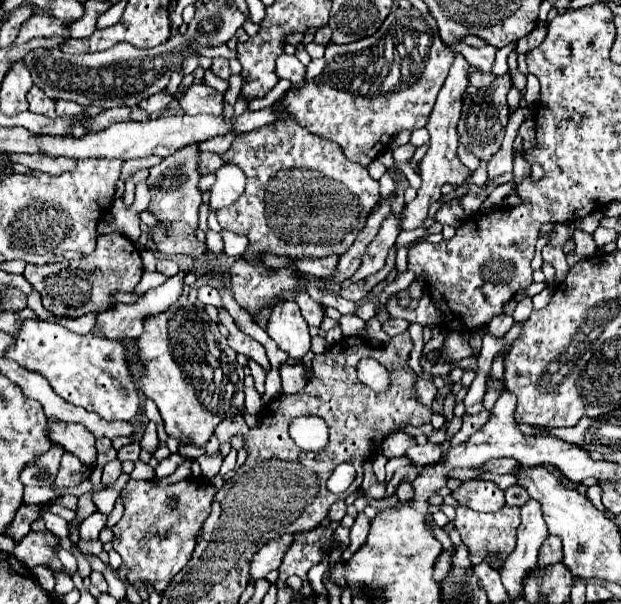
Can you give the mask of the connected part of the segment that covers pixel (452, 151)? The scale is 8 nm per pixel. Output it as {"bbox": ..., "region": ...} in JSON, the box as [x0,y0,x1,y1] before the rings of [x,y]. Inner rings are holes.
{"bbox":[401,54,473,230],"region":[[[457,54],[455,62],[449,70],[449,76],[437,96],[435,108],[429,116],[427,122],[427,130],[431,134],[429,140],[429,150],[425,154],[425,158],[421,160],[421,188],[419,194],[413,202],[409,202],[405,206],[405,222],[401,222],[401,230],[415,230],[419,228],[425,218],[427,218],[427,210],[433,202],[437,202],[441,198],[441,186],[443,184],[457,184],[457,186],[469,186],[469,190],[473,190],[473,180],[471,180],[471,170],[467,166],[461,164],[459,156],[457,156],[457,122],[459,122],[459,114],[461,114],[461,106],[463,106],[463,92],[469,86],[469,62]]]}

